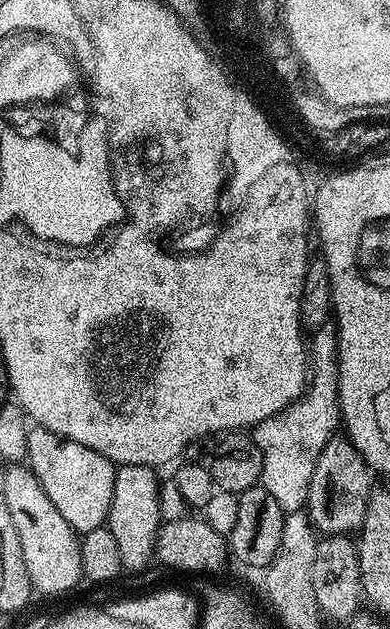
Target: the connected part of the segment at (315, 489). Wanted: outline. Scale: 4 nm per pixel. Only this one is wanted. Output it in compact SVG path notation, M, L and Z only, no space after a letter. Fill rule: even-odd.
M336 434L326 443L324 450L320 450L316 470L312 470L312 482L308 486L305 511L322 536L350 536L361 529L372 491L370 479L370 467L364 462L360 450L356 450L345 435Z

